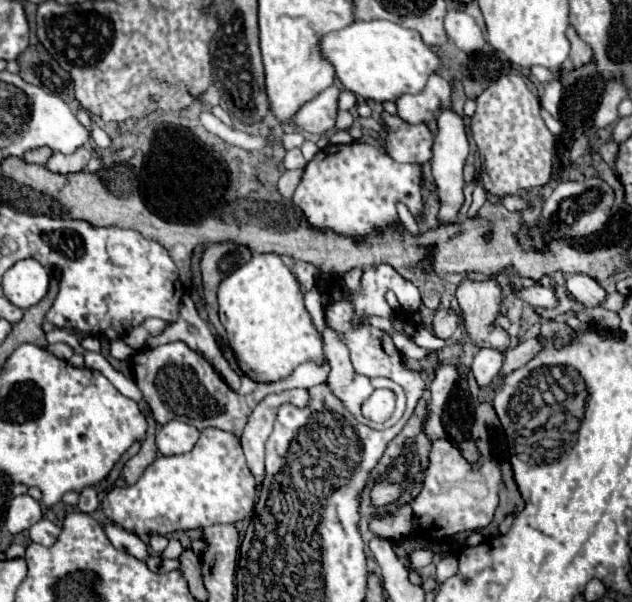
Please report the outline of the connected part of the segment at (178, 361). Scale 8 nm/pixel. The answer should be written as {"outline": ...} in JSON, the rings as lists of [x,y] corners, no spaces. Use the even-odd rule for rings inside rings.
{"outline":[[[170,342],[170,344],[156,346],[156,348],[138,350],[132,356],[132,368],[134,368],[134,380],[144,394],[144,400],[150,404],[152,416],[158,424],[180,420],[198,430],[216,426],[220,430],[234,434],[236,438],[242,436],[244,426],[248,424],[248,418],[254,406],[262,402],[268,394],[280,394],[292,388],[310,388],[310,386],[322,384],[330,372],[330,364],[324,356],[322,364],[310,360],[298,366],[288,378],[270,382],[270,384],[258,384],[258,388],[252,394],[238,396],[226,386],[222,376],[216,374],[216,370],[212,370],[210,362],[202,354],[188,348],[184,342]]]}

